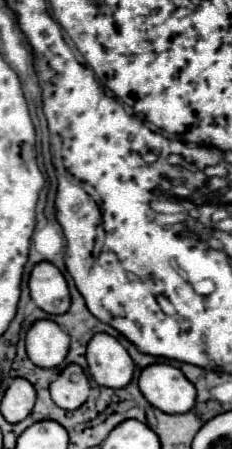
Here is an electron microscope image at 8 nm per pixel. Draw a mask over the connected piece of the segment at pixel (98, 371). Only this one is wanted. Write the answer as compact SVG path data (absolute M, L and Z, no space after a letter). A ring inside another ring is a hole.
M95 334L87 346L89 372L99 386L123 388L133 376L133 360L121 342L109 334Z

